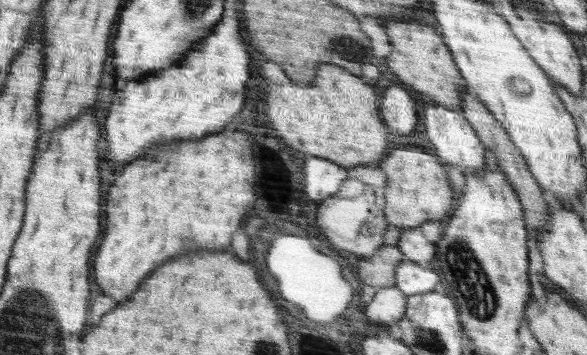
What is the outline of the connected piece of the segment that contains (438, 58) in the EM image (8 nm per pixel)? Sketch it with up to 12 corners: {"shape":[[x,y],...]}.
{"shape":[[389,20],[390,72],[462,113],[468,92],[433,28]]}

